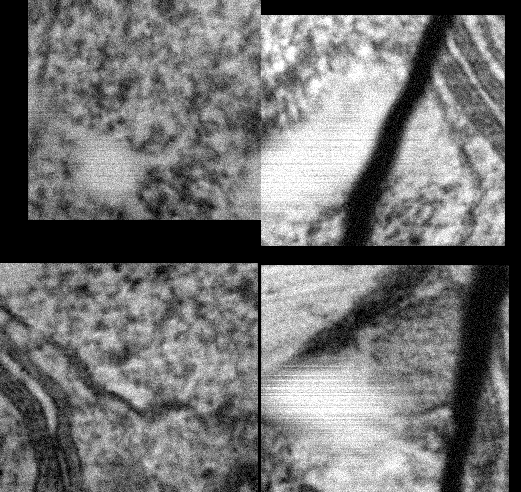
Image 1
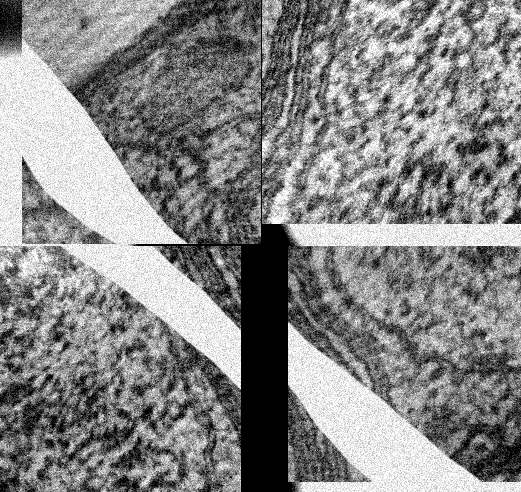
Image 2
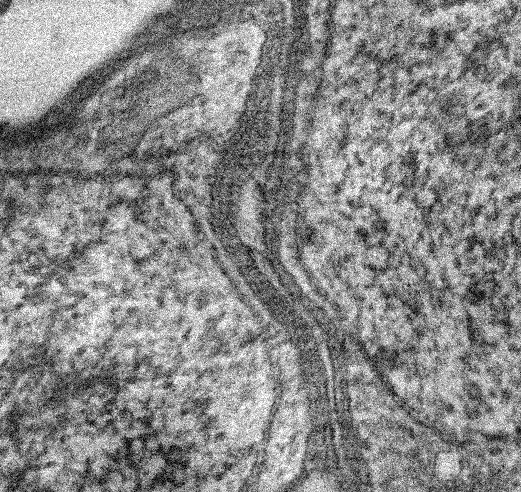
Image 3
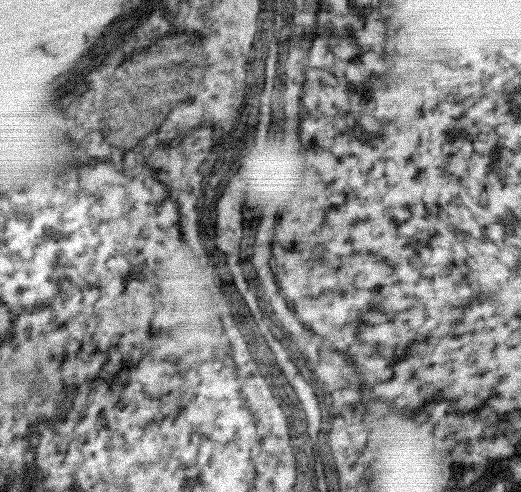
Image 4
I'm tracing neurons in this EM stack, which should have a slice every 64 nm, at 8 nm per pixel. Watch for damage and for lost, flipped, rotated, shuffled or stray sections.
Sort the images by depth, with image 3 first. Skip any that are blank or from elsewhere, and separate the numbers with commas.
3, 2, 4, 1

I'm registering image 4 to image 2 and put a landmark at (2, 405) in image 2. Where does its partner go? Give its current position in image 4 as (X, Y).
(37, 389)

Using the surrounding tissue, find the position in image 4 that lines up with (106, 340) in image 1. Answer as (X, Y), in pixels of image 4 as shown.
(391, 341)

